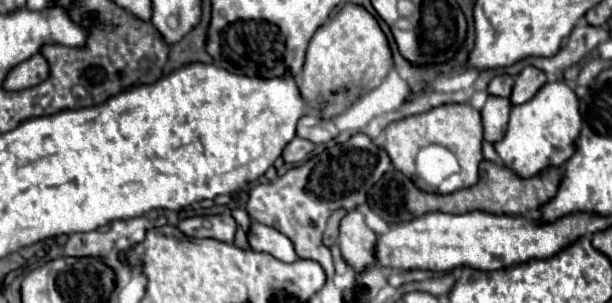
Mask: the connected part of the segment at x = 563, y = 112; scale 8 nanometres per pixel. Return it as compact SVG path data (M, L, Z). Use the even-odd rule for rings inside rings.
M551 82L525 104L513 106L509 116L509 128L495 150L507 168L513 168L519 176L535 176L549 166L563 166L577 150L575 142L581 132L579 100L575 92L563 82Z

